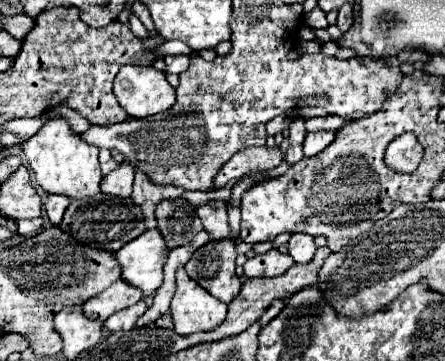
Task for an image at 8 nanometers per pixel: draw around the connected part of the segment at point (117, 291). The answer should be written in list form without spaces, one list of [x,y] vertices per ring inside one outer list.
[[[119,278],[107,290],[103,290],[95,298],[87,300],[83,304],[83,312],[87,312],[89,318],[99,318],[103,322],[111,314],[121,312],[121,310],[137,304],[141,298],[143,298],[141,290],[137,290],[135,286],[131,286],[129,282],[125,282],[125,280]]]

